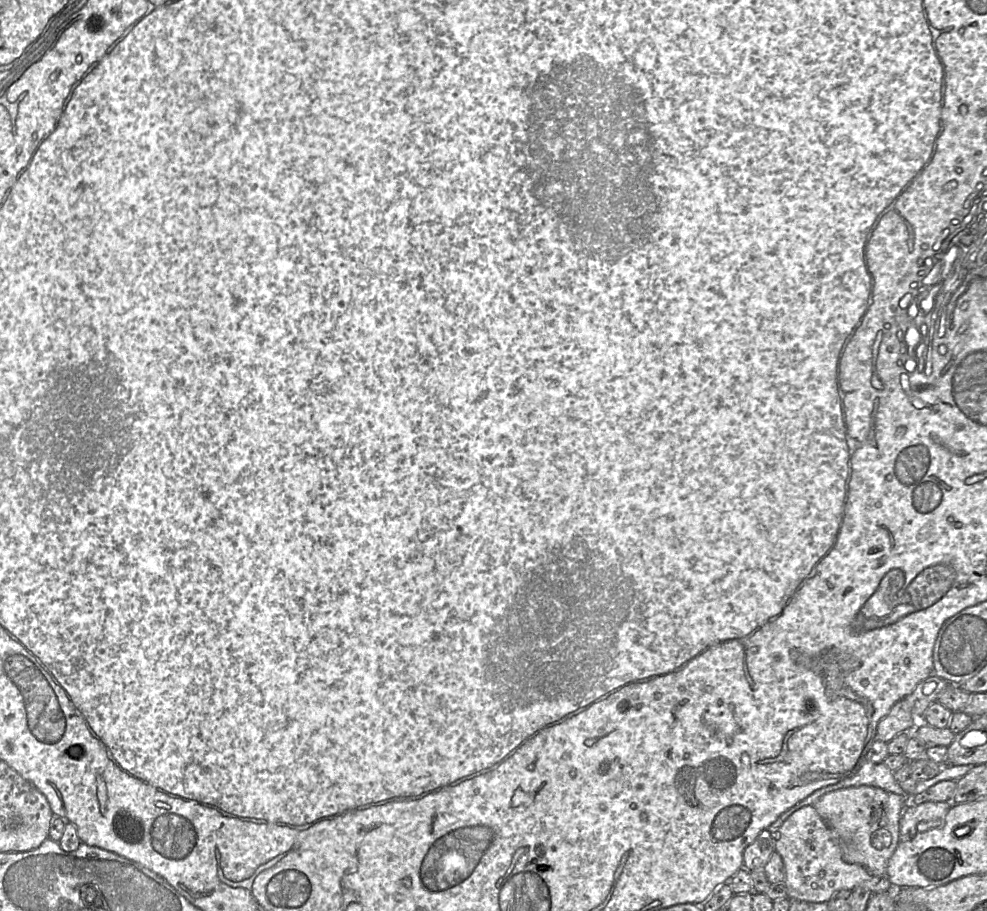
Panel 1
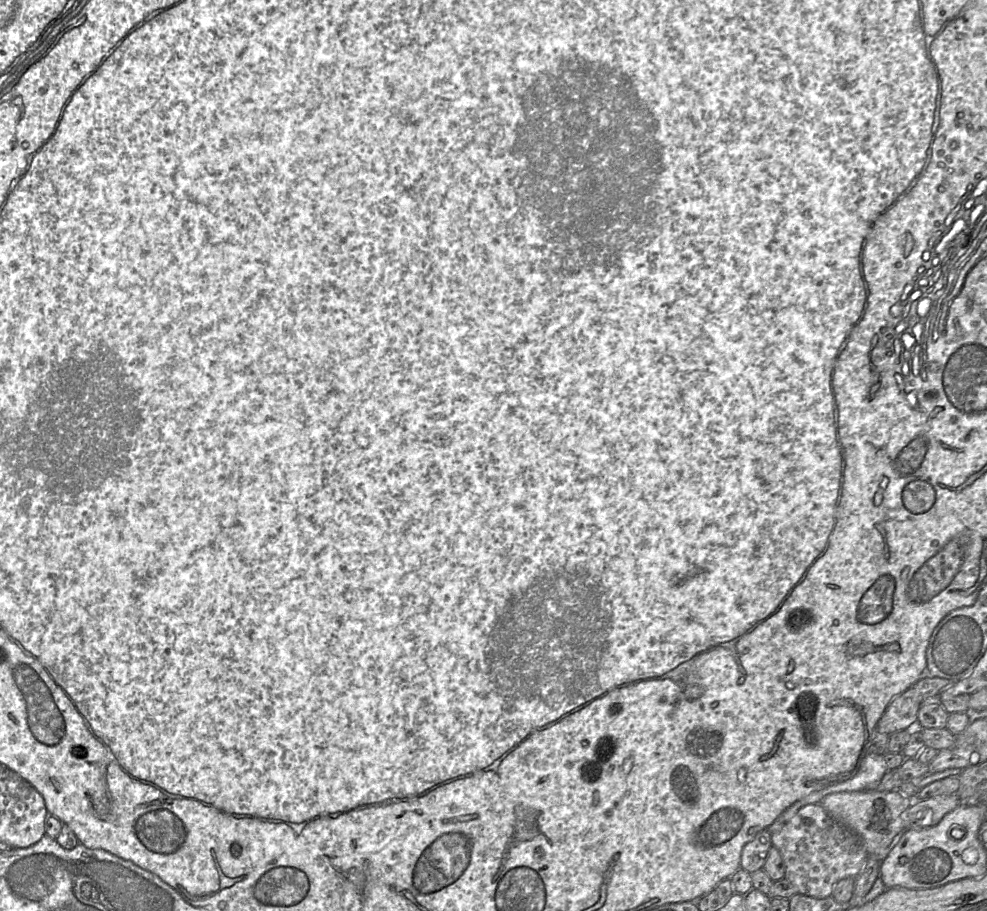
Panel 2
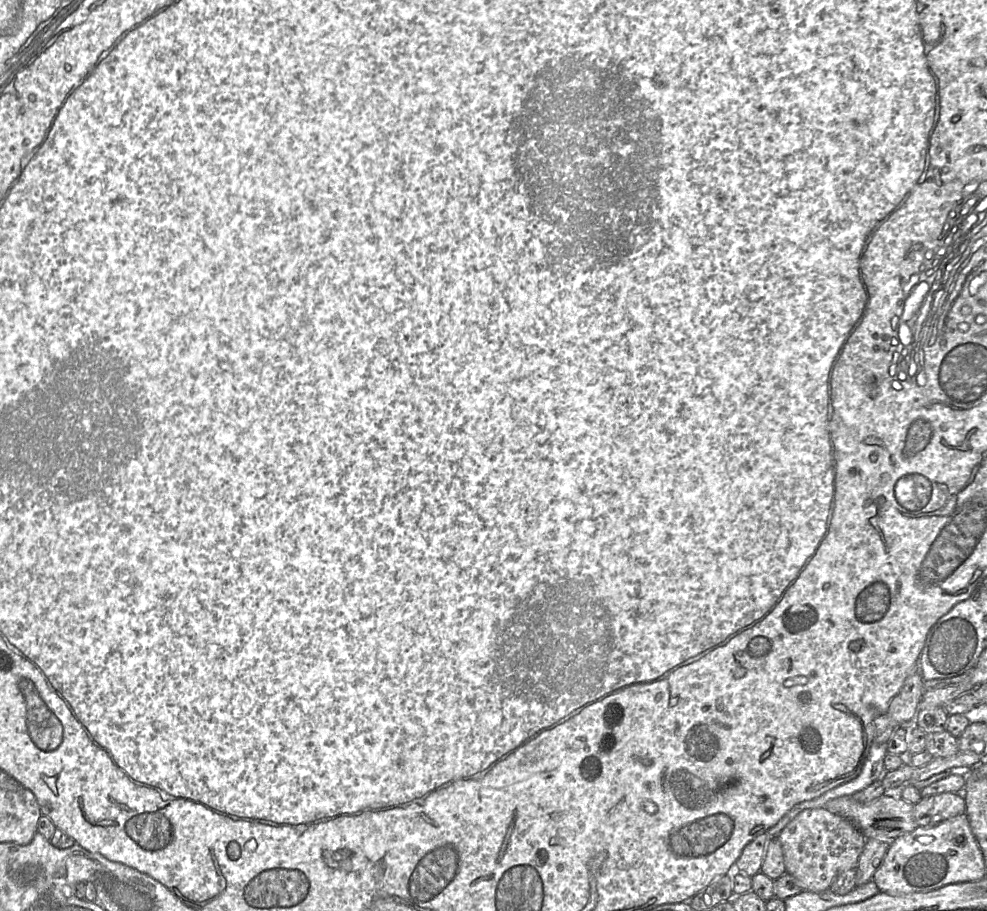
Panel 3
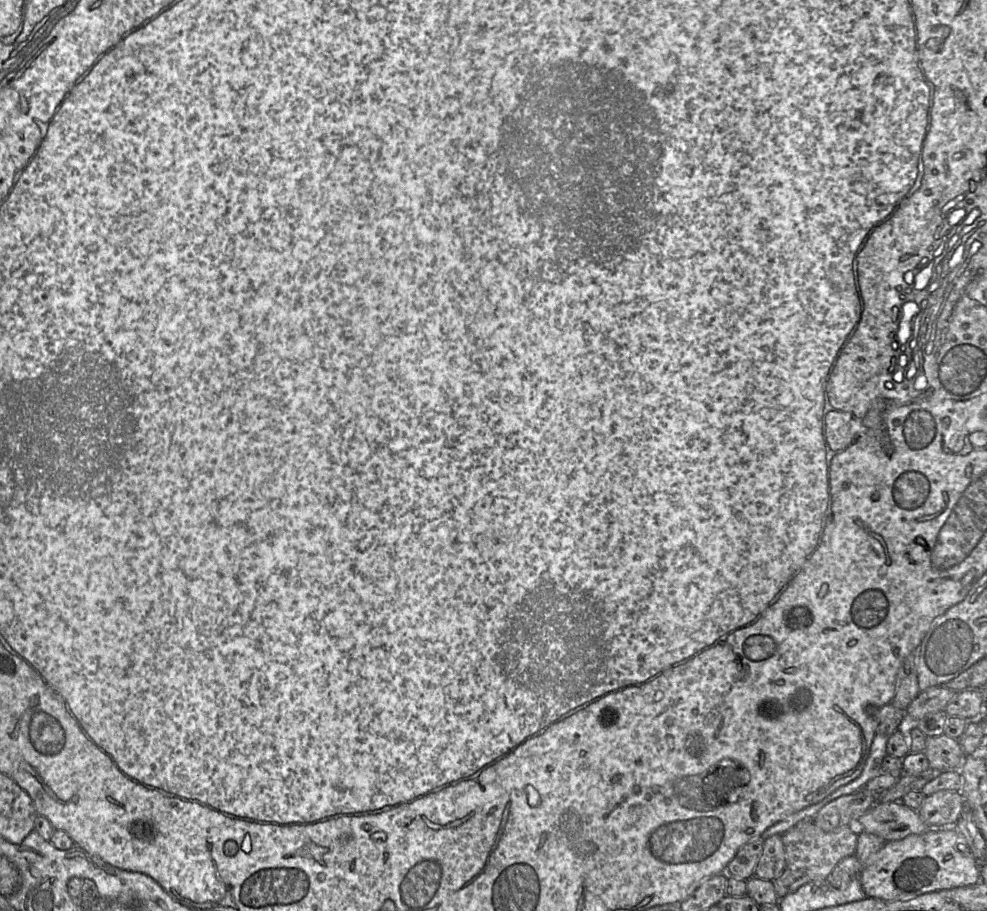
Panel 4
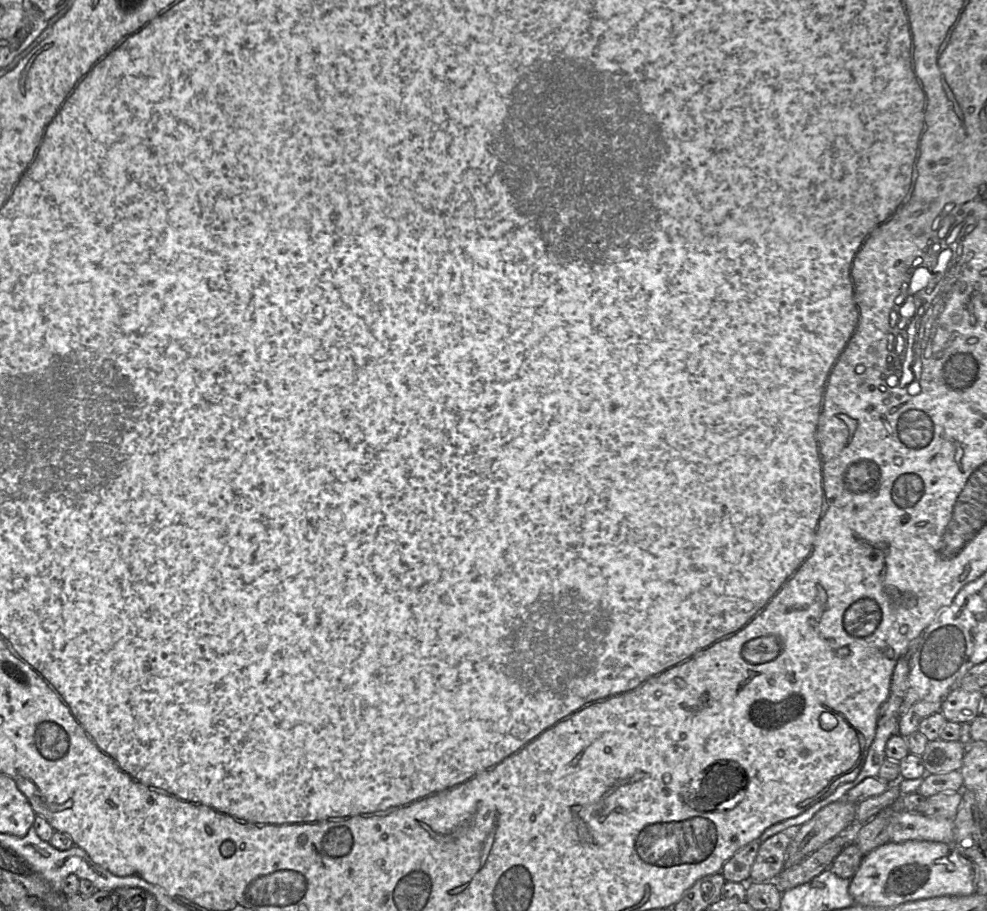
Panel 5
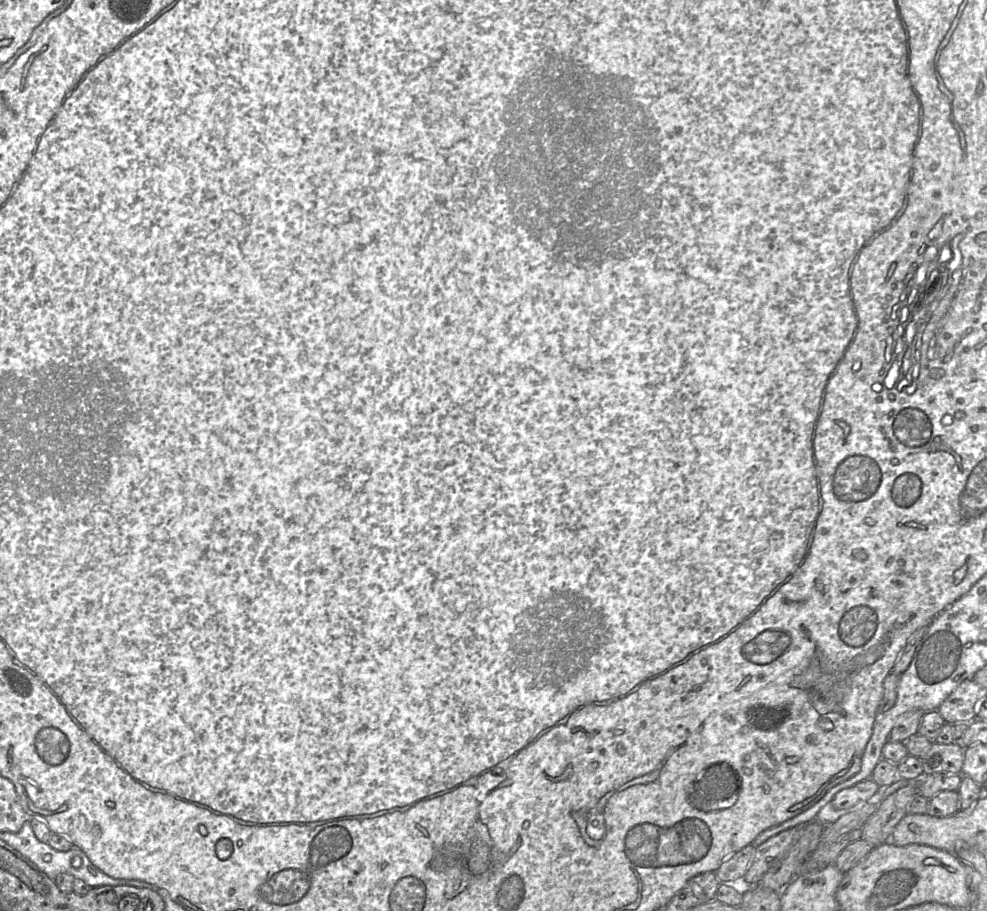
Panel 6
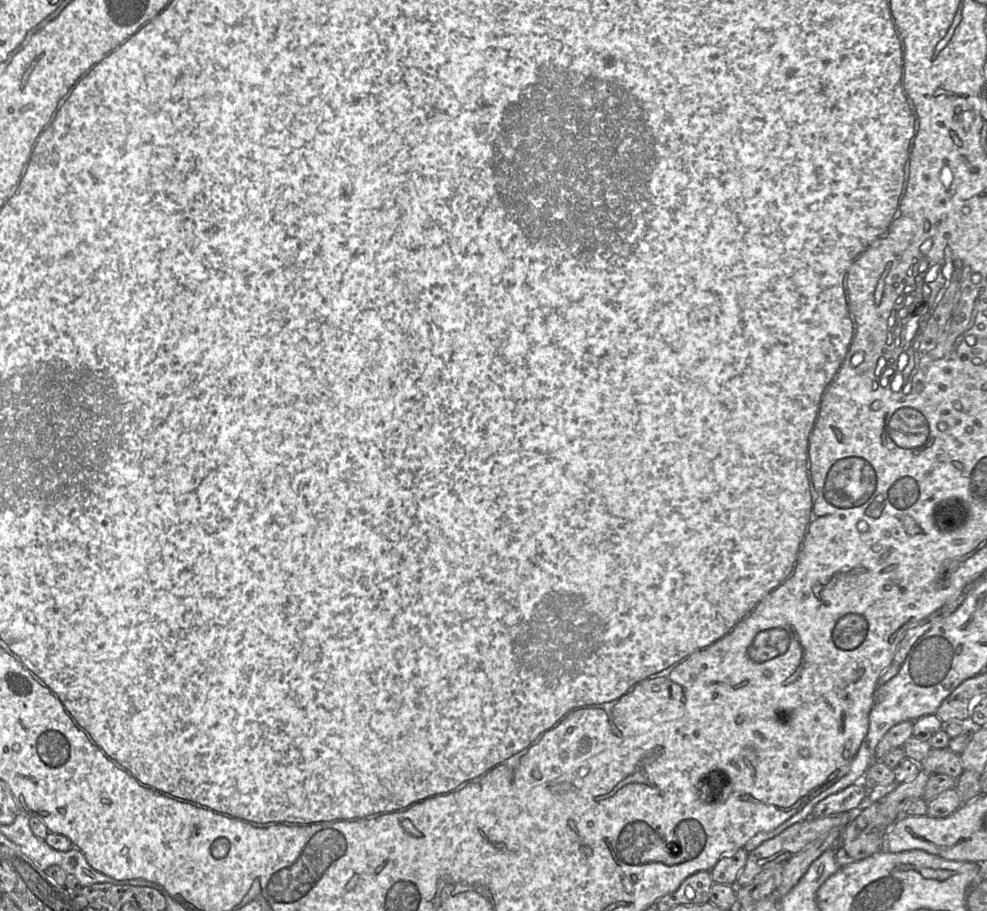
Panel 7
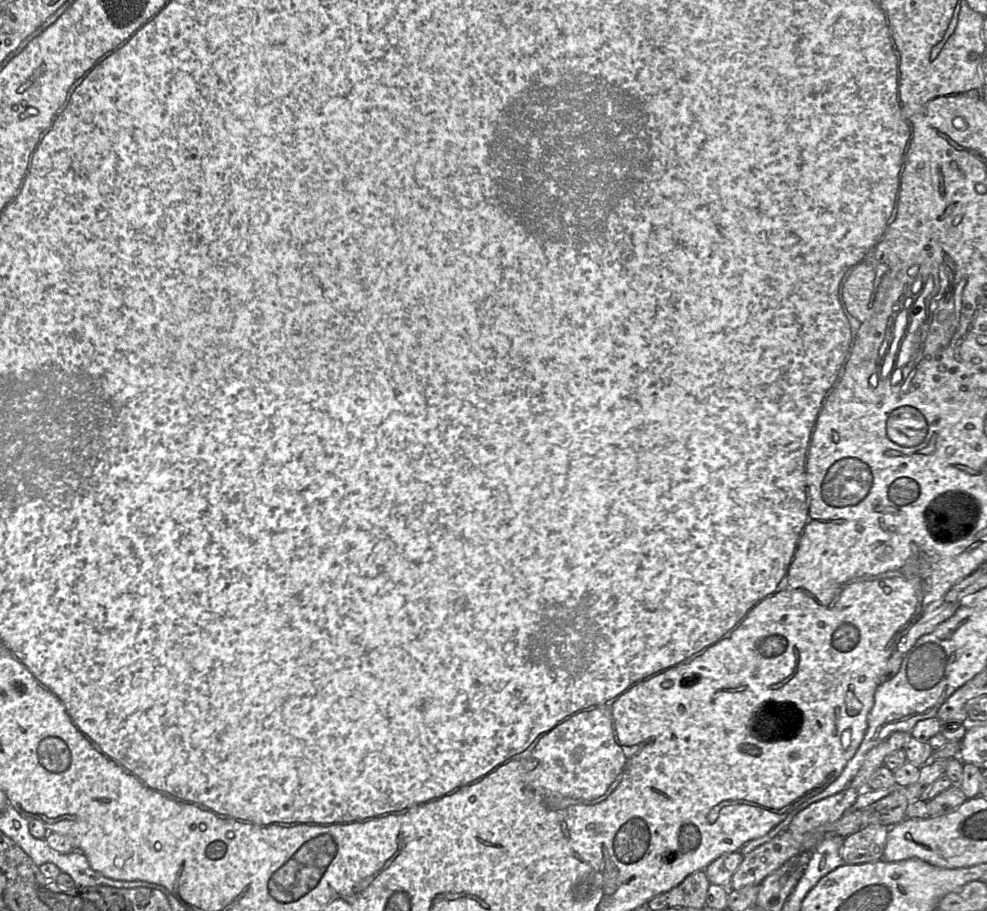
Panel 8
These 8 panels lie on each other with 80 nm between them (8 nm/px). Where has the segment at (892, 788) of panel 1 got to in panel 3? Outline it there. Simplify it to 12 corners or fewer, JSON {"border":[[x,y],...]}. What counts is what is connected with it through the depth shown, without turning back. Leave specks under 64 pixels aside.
{"border":[[872,742],[854,779],[817,798],[798,803],[766,833],[776,837],[801,811],[822,808],[834,798],[881,780],[886,744]]}

